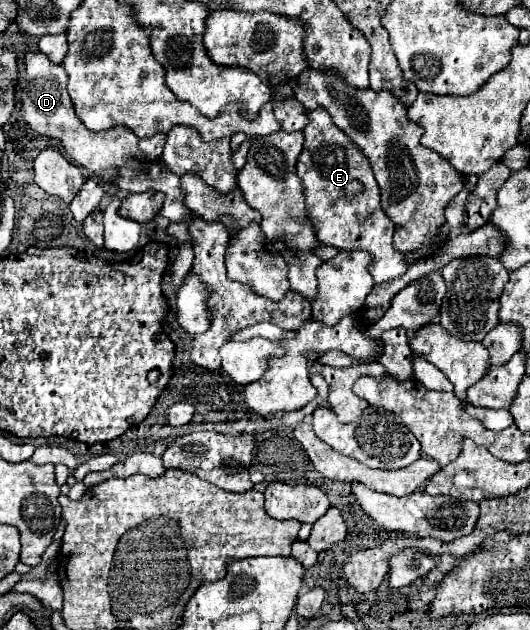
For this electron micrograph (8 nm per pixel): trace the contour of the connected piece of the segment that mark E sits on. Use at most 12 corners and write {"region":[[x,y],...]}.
{"region":[[310,112],[296,172],[316,236],[372,254],[376,284],[406,256],[368,158]]}

